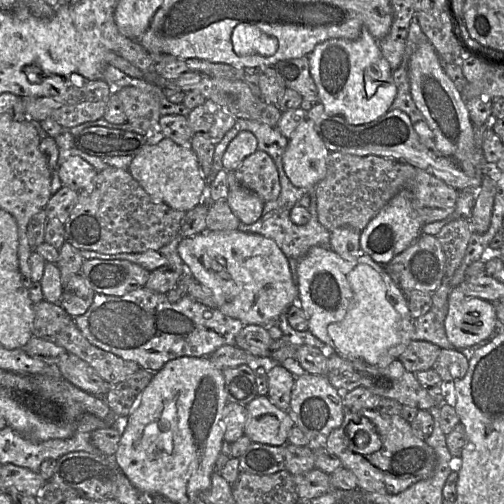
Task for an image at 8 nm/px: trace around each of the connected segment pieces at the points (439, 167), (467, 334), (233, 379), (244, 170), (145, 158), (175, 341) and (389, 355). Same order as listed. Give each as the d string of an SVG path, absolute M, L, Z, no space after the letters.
M319 101L306 112L306 119L314 122L315 129L330 152L356 156L375 155L406 163L444 181L457 191L473 190L472 180L451 157L442 154L434 139L423 139L414 130L409 116L401 110L388 110L378 119L362 125L351 125L342 116L329 115Z
M460 286L451 288L445 332L454 349L461 350L492 336L497 328L493 303L466 295Z
M248 365L225 368L222 373L227 402L246 406L258 395L255 371Z
M262 150L247 156L234 174L241 186L256 193L264 203L276 200L280 194L277 166L272 157Z
M165 137L154 145L145 146L135 155L128 172L153 199L184 212L199 204L206 186L199 161L193 150Z
M145 287L123 296L95 293L88 310L73 319L92 345L152 372L179 357L209 357L223 345L236 345L236 336L245 326L240 320L201 304L188 294L171 303L166 294Z
M313 246L299 260L297 272L297 288L298 288L298 304L303 309L308 320L308 330L320 341L330 345L335 353L348 359L360 359L371 365L376 365L382 368L387 367L394 360L398 360L399 356L404 352L409 343L414 340L414 319L410 315L408 303L405 293L394 282L394 280L385 271L385 266L374 262L368 255L360 255L353 260L345 260L336 252L327 247Z

